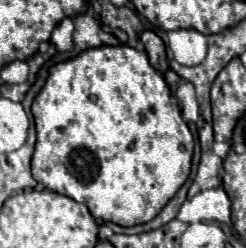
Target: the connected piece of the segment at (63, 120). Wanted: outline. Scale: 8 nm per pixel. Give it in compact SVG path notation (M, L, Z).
M97 46L83 50L75 58L49 68L49 76L35 96L31 112L35 116L37 144L31 158L31 172L47 190L85 204L95 220L135 226L153 220L175 196L191 172L193 136L181 118L181 110L171 102L171 88L149 64L147 52L131 46Z

